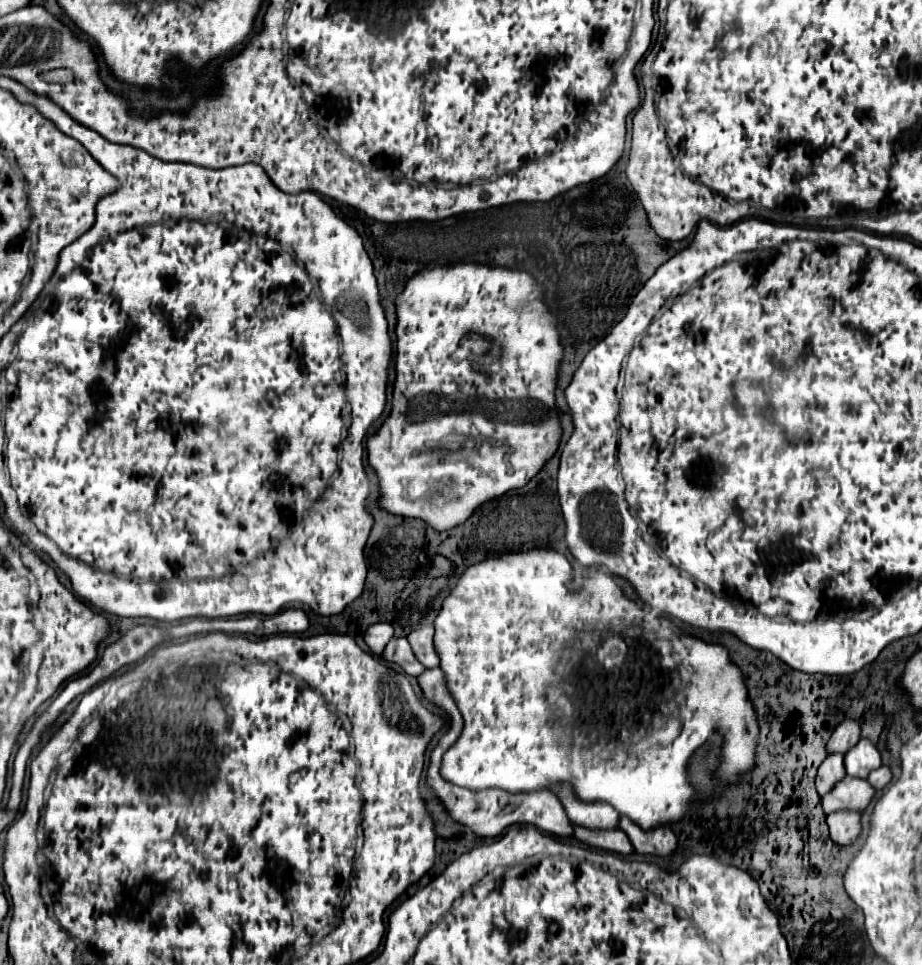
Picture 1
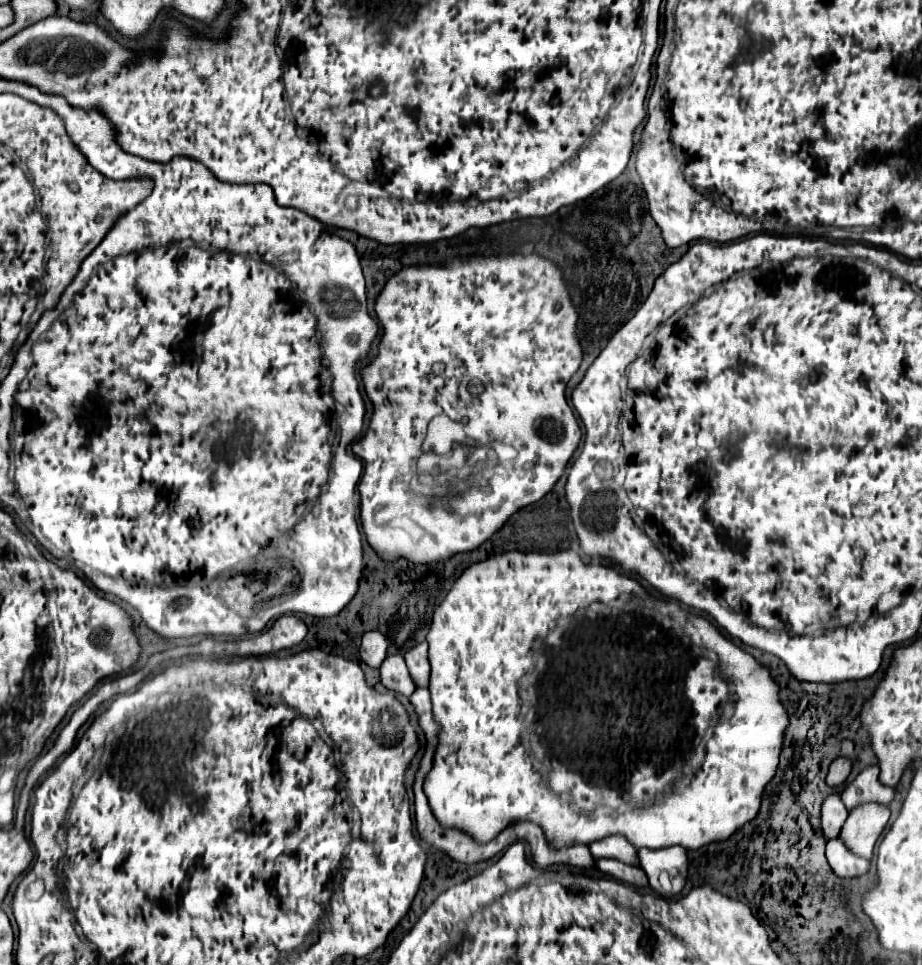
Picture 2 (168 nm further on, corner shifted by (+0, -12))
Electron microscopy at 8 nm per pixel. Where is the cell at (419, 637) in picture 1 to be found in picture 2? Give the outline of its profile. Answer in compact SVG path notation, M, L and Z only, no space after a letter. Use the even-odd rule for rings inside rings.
M421 642L405 654L405 662L415 686L429 686L429 660L427 660L427 644Z

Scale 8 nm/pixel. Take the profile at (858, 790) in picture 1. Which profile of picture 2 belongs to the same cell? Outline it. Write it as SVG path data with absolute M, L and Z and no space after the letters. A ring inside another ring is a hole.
M863 804L849 814L843 826L841 840L853 854L871 860L875 842L881 836L883 828L887 826L887 820L889 820L887 806Z

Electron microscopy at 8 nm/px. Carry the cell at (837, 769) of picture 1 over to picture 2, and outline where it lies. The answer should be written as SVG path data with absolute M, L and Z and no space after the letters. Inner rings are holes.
M831 794L831 796L827 796L827 800L823 802L823 808L821 808L823 834L825 834L827 840L839 836L841 826L845 824L847 816L849 816L849 812L847 812L847 808L843 806L839 794Z

